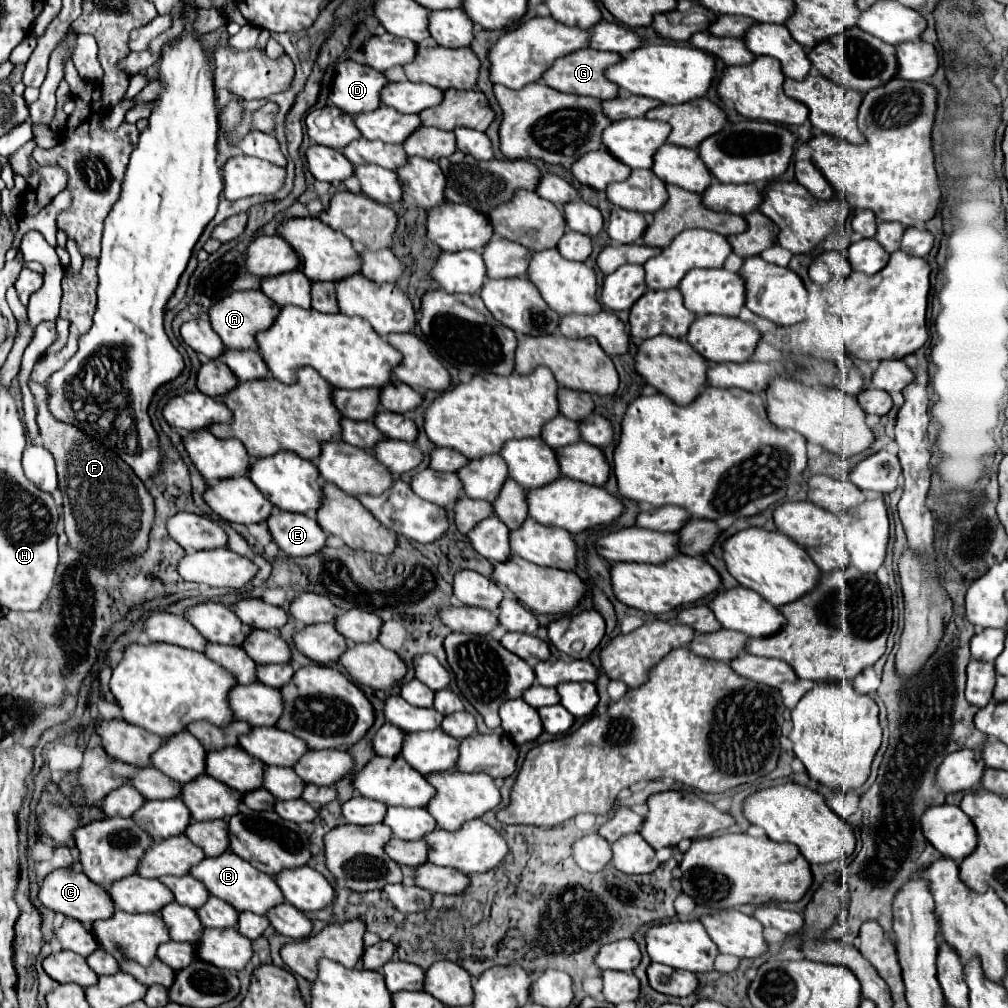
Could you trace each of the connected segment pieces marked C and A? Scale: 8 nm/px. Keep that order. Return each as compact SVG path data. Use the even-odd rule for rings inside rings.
M68 868L54 870L54 872L50 872L50 874L42 880L40 892L38 892L38 900L40 900L46 908L50 908L50 910L60 912L60 914L64 914L64 916L68 916L68 918L74 918L74 920L82 922L86 928L88 928L92 922L102 920L102 918L110 918L110 916L114 914L114 904L112 904L108 892L106 892L102 886L90 882L90 878L88 878L86 874L74 872L74 870L68 870Z
M246 290L246 292L232 292L230 296L224 296L222 300L218 300L210 310L210 324L214 328L214 332L222 338L226 348L238 348L238 350L246 350L246 348L256 348L256 332L270 328L270 324L274 322L274 318L278 316L280 308L278 304L274 304L264 292L260 290Z

